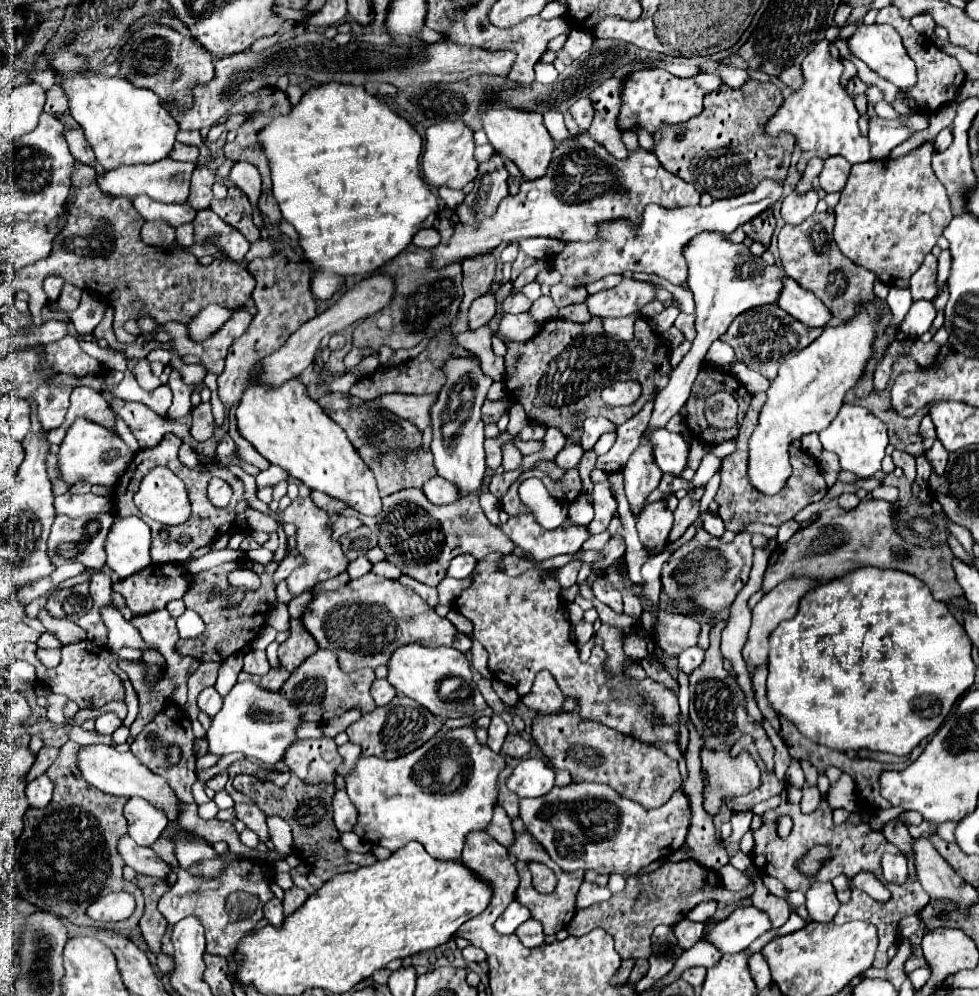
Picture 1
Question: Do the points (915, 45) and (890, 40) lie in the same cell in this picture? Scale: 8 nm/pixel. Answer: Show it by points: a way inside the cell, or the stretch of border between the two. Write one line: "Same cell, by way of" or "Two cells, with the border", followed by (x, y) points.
Two cells, with the border (875, 23), (892, 25), (896, 29), (896, 32), (900, 34), (903, 40), (908, 56), (916, 65), (916, 85), (903, 91)

